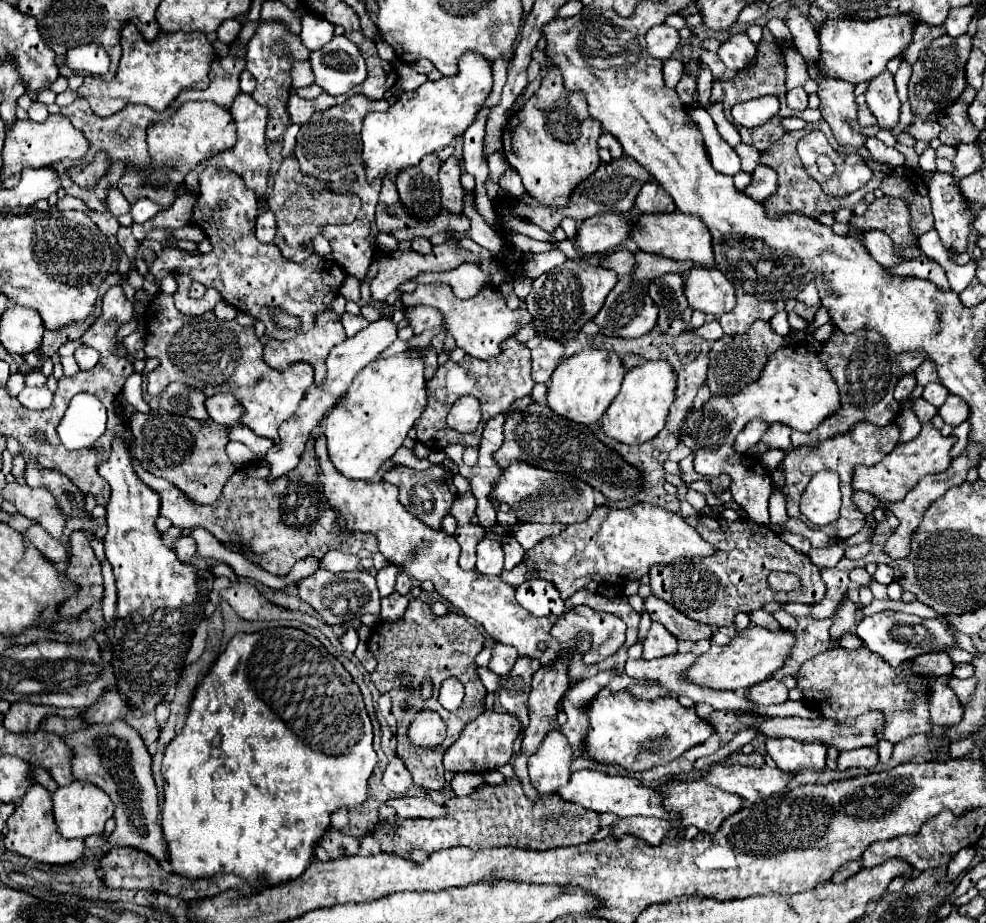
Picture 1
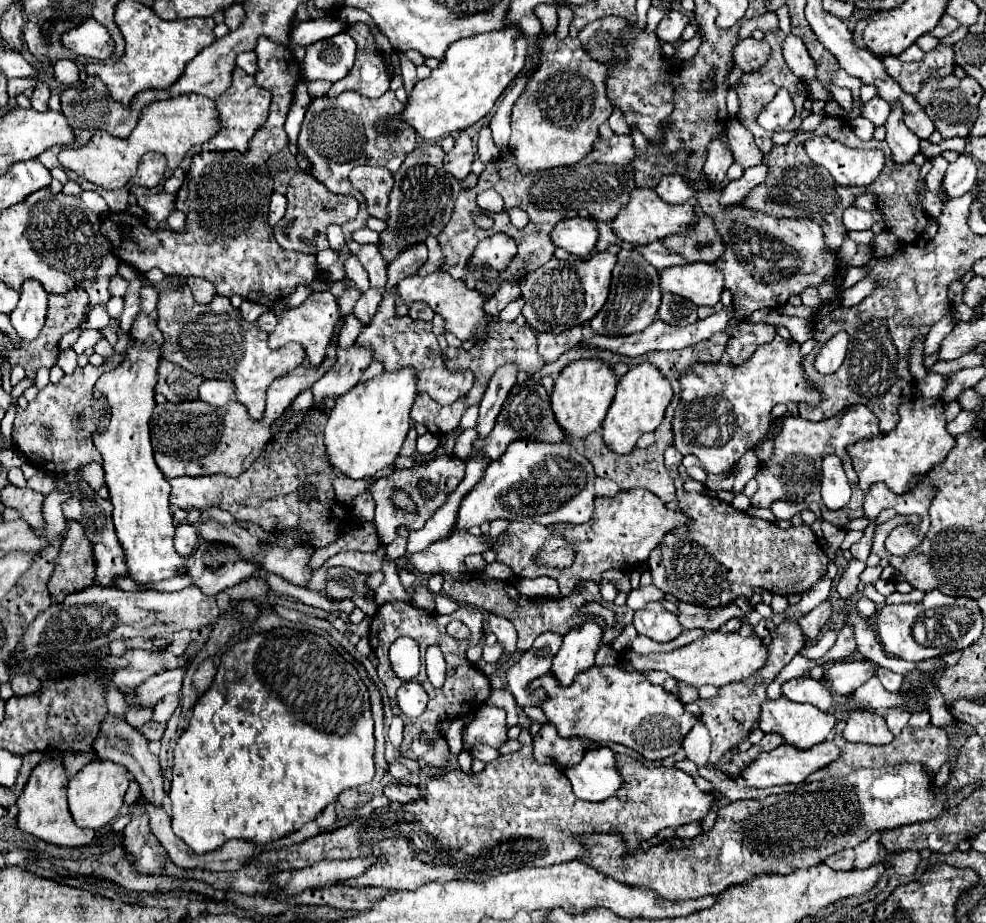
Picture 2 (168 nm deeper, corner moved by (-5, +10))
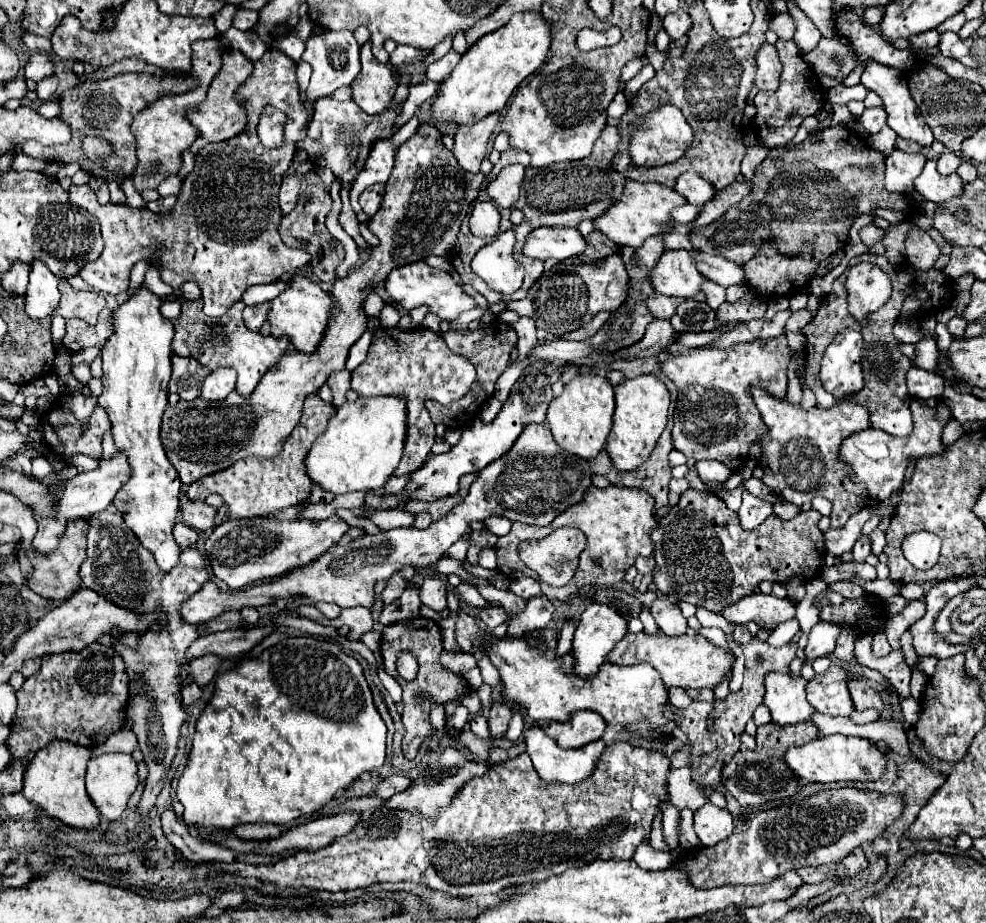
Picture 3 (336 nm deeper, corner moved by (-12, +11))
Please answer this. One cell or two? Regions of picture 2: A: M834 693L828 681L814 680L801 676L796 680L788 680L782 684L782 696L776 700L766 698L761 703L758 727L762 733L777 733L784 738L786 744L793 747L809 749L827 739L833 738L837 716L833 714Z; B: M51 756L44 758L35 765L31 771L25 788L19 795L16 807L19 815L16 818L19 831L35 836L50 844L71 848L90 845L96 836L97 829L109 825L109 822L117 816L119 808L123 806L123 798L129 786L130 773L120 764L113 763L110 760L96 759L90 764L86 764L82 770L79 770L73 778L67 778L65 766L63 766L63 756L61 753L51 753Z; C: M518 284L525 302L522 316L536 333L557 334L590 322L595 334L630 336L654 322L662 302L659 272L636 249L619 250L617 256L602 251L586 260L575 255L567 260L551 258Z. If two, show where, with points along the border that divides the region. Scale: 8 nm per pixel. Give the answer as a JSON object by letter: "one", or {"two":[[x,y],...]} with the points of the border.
{"A":{"two":[[782,695],[792,701],[812,704],[823,711],[831,712]]},"B":{"two":[[70,780],[67,784],[66,798],[72,819],[81,827],[90,827],[95,831]]},"C":{"two":[[616,256],[616,262],[611,270],[608,296],[590,321]]}}

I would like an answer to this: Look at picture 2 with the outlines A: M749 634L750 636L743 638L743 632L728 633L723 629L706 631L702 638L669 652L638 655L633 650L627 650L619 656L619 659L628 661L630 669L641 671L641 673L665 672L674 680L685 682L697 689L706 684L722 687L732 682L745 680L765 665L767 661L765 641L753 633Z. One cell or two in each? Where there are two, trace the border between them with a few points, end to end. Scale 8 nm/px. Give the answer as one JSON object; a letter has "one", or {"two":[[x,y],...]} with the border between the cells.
{"A":"one"}

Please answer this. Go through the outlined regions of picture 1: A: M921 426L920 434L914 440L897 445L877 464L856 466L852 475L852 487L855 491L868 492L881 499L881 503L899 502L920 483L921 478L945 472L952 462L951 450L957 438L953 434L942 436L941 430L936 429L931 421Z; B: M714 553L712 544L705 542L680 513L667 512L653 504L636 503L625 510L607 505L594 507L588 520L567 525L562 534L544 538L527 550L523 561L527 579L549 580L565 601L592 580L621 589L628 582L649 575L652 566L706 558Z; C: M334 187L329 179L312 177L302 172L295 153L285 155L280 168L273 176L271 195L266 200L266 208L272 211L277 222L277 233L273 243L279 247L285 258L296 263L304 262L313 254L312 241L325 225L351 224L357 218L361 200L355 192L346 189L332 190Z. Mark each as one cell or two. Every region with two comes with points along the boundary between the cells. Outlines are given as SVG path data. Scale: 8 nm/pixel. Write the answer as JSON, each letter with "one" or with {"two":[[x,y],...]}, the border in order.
{"A":"one","B":"one","C":"one"}

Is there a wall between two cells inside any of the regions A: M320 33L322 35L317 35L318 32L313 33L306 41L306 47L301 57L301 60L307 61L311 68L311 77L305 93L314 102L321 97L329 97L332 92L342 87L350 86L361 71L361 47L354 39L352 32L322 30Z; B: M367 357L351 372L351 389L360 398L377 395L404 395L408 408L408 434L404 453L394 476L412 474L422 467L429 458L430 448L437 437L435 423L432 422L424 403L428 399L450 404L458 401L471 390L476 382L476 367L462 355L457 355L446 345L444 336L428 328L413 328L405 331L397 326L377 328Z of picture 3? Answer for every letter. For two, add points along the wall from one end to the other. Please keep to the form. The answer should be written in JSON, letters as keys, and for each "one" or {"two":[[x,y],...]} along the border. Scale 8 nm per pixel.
{"A":"one","B":"one"}

